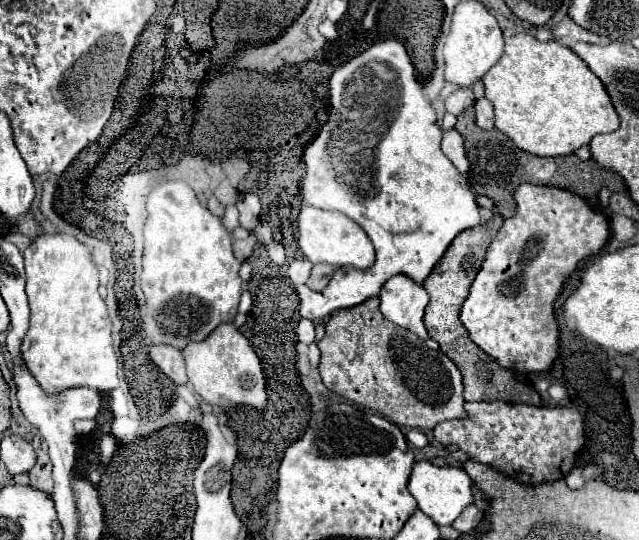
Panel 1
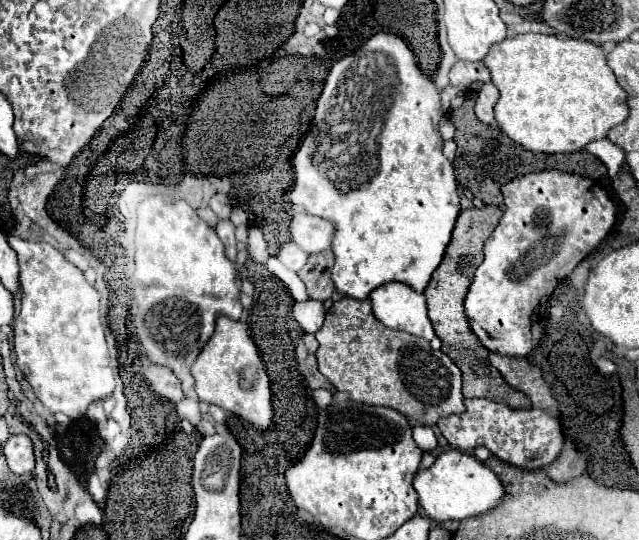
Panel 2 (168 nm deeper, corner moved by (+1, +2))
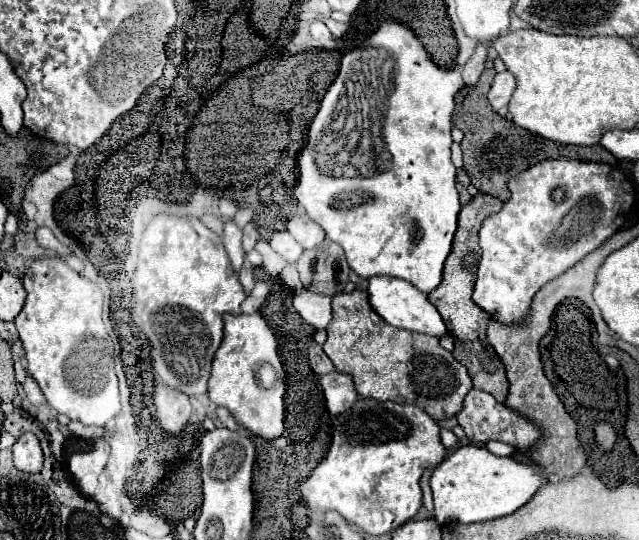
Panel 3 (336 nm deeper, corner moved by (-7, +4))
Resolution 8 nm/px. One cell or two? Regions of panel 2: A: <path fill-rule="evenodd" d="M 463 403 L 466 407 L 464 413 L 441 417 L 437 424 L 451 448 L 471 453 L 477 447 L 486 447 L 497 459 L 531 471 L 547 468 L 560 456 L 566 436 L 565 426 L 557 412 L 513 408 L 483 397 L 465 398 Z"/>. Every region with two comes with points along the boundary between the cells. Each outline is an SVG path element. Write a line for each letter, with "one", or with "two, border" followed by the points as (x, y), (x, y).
A: one

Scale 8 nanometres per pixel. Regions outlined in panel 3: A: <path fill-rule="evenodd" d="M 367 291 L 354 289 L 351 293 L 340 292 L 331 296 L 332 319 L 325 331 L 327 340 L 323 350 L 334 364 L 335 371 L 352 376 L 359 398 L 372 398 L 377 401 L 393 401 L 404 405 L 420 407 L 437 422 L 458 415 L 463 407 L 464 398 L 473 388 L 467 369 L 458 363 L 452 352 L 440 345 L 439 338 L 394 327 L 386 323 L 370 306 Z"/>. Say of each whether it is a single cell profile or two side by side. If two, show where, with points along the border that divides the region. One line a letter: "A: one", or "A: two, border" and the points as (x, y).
A: one

